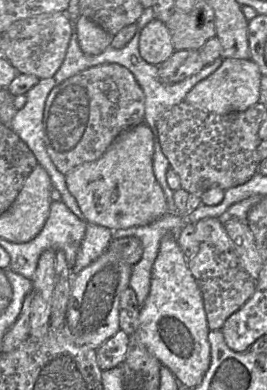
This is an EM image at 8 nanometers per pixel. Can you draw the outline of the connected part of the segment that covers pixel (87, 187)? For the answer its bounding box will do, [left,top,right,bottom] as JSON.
[66,122,170,231]

